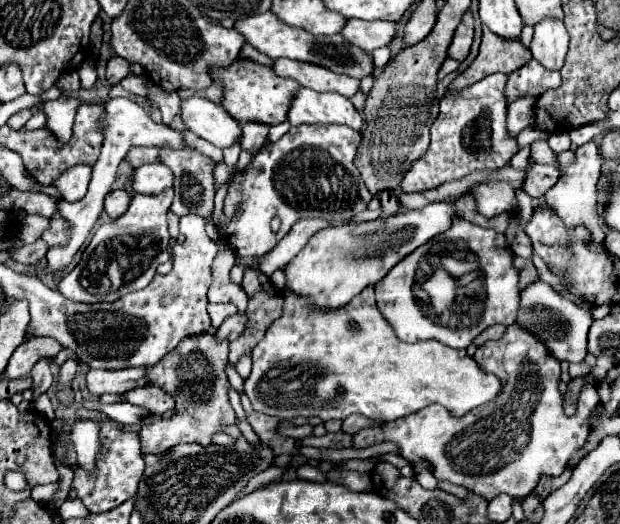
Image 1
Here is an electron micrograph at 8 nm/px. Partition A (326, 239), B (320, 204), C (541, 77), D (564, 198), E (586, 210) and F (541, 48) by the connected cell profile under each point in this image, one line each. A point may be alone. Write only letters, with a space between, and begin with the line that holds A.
A
B
C
D E
F

